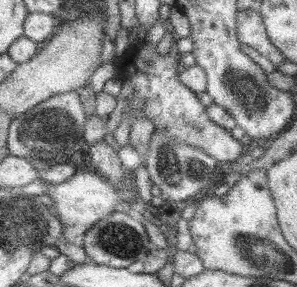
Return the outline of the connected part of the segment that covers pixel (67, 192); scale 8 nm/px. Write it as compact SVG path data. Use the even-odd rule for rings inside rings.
M90 168L78 169L72 177L64 182L58 184L44 182L44 184L46 185L44 194L48 194L52 198L52 210L63 226L63 233L60 237L64 242L73 243L78 236L82 236L93 224L123 207L123 201L119 192L116 191L116 187Z

